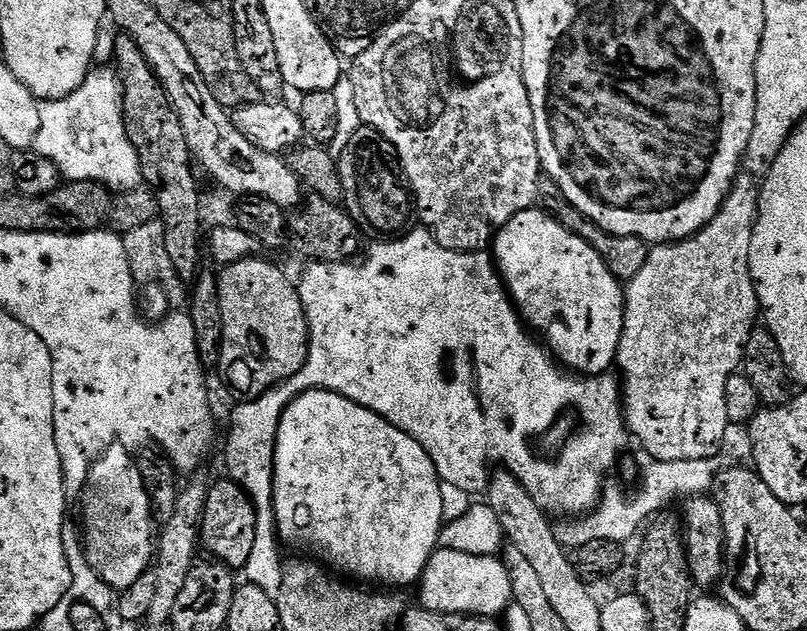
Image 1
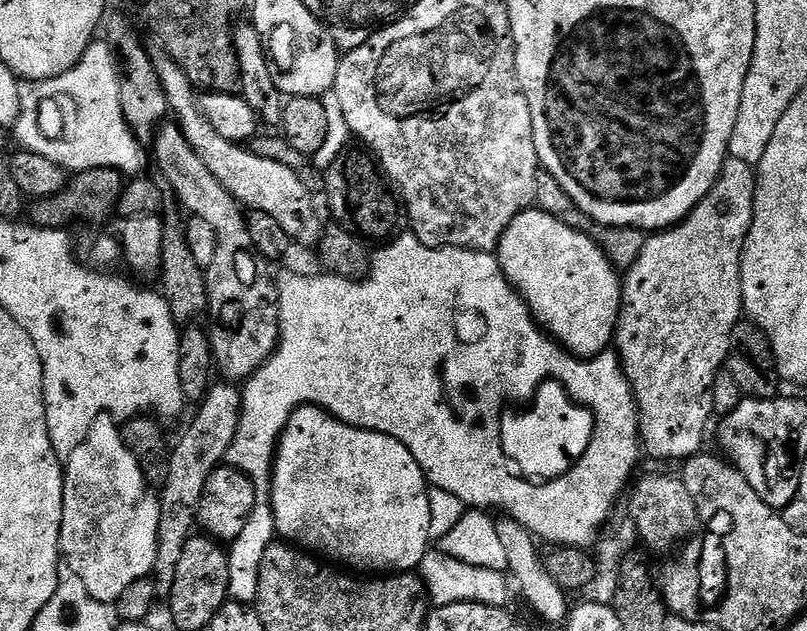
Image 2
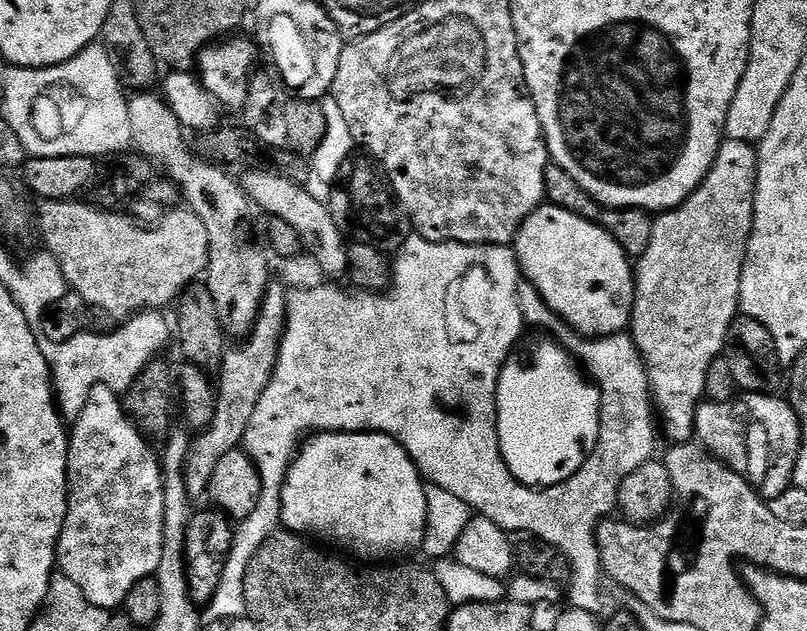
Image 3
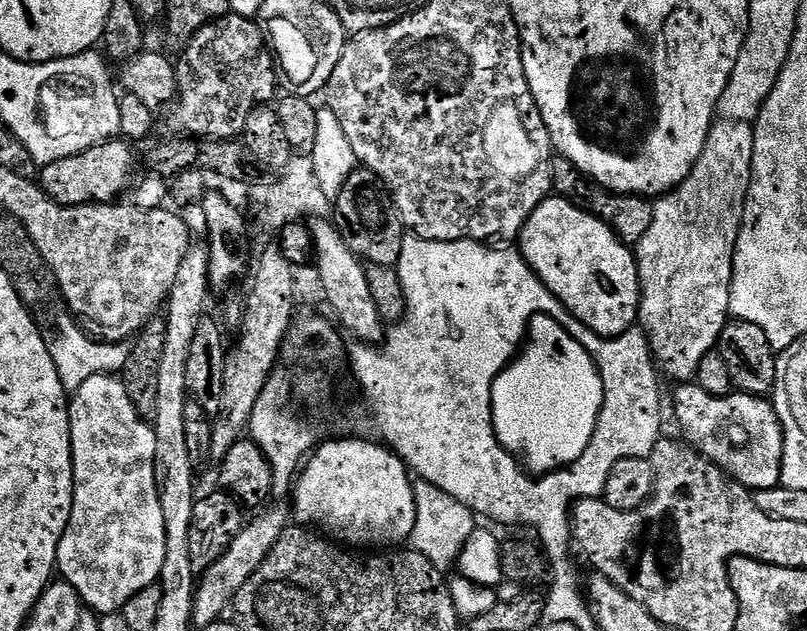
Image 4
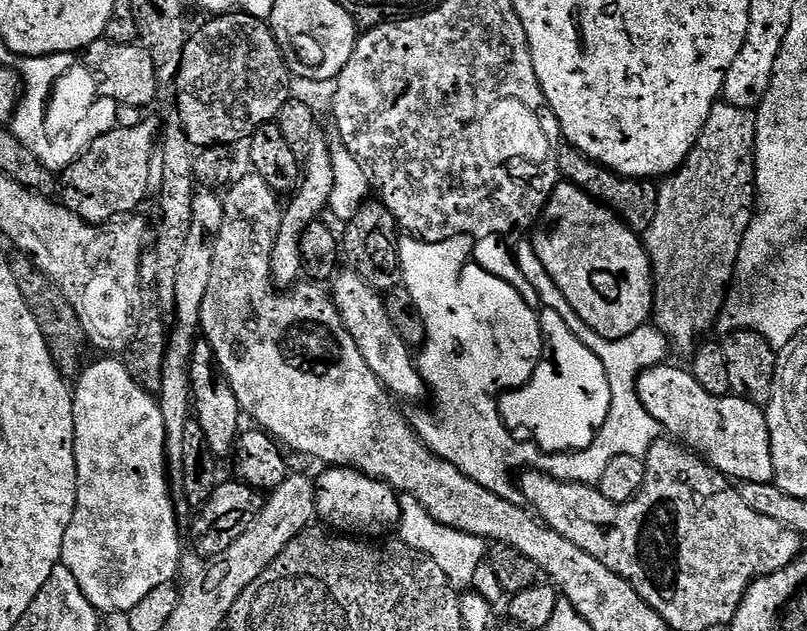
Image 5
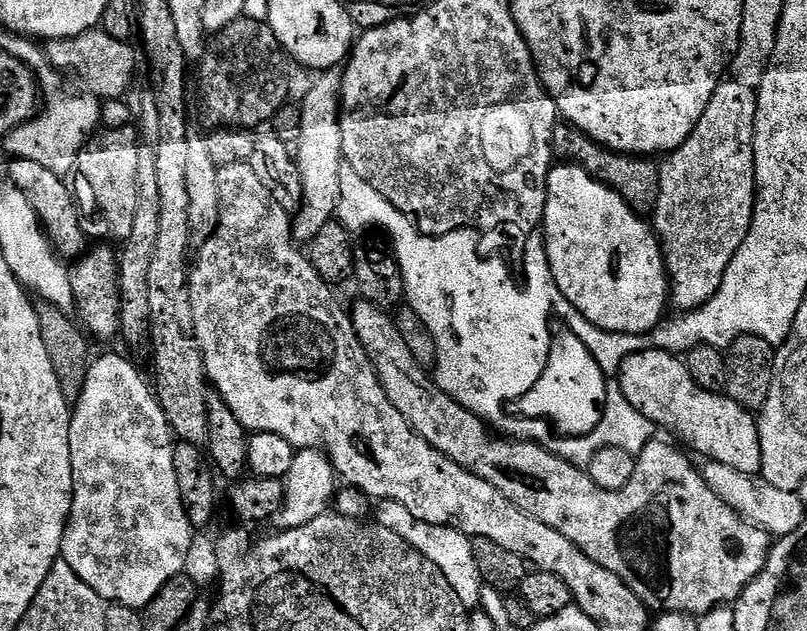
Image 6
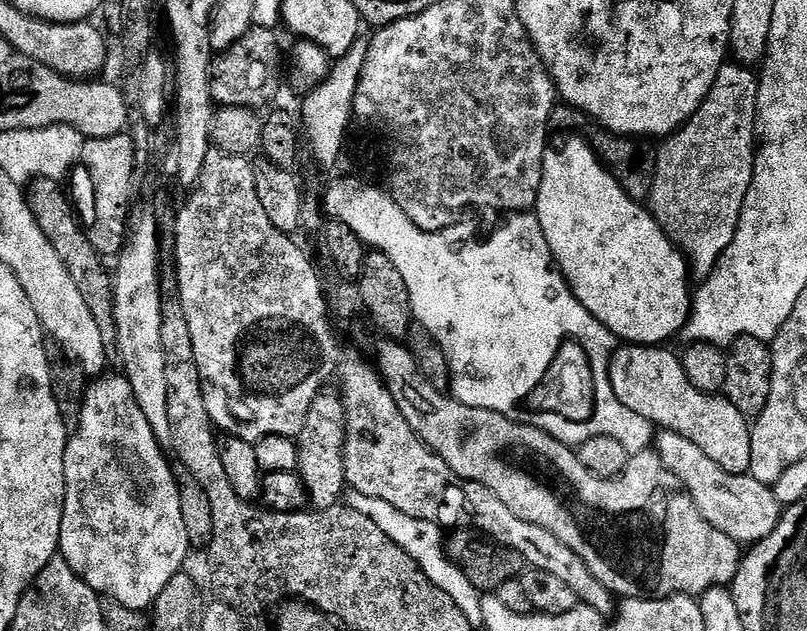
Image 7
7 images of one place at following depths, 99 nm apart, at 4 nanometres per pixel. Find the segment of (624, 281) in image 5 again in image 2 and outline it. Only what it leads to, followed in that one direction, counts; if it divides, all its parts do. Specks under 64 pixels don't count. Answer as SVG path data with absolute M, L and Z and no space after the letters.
M537 207L529 209L528 214L514 218L514 222L510 222L510 226L502 234L500 246L498 249L498 259L500 261L500 269L504 272L504 277L512 283L513 288L524 297L524 301L528 303L532 310L532 318L540 325L541 329L553 340L559 342L563 347L567 348L573 356L581 358L591 358L605 351L613 343L616 335L616 321L620 318L620 297L622 295L622 280L618 275L617 269L613 268L612 263L606 258L606 254L600 253L600 249L595 247L591 240L587 240L586 234L582 234L578 230L570 230L570 226L566 226L562 222L558 222L558 218L550 218L544 215Z

